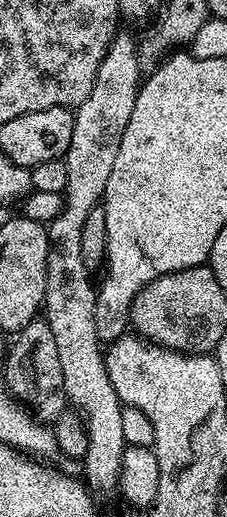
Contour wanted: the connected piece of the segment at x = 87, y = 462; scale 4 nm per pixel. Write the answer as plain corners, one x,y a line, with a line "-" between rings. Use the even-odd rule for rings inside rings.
125,30
117,31
115,38
98,66
90,94
75,109
74,134
70,146
62,157
66,166
66,186
62,193
60,213
48,221
48,249
46,250
46,294
42,314
54,337
61,363
67,403
80,417
87,432
88,444
82,467
87,487
98,492
113,492
120,483
122,456
127,444
123,437
122,408
117,392
105,370
100,339
97,334
96,293
90,282
90,266
82,258
82,226
90,210
104,199
122,134
130,123
130,113
142,83
140,48

